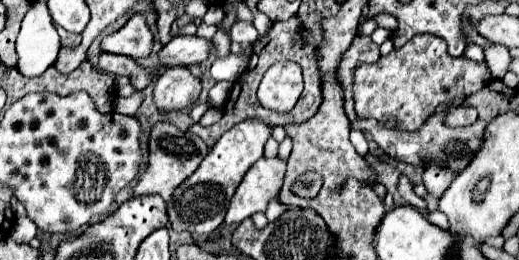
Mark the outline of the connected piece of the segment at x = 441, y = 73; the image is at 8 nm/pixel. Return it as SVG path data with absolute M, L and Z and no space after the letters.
M414 35L406 45L394 49L376 63L362 63L354 67L352 95L358 117L374 117L382 125L398 131L418 131L430 115L436 113L440 103L464 99L478 93L490 81L488 63L452 57L446 51L446 41L438 35Z

